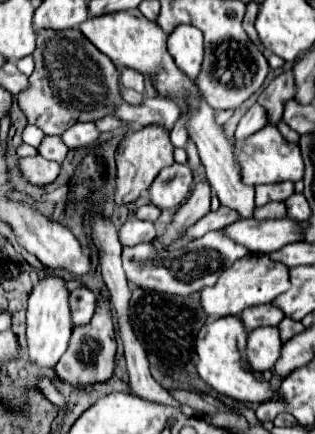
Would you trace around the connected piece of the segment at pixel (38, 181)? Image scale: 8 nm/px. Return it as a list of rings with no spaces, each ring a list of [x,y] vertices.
[[[42,156],[18,158],[18,164],[20,164],[22,176],[34,186],[46,186],[46,184],[54,182],[60,172],[60,164],[54,164]]]

